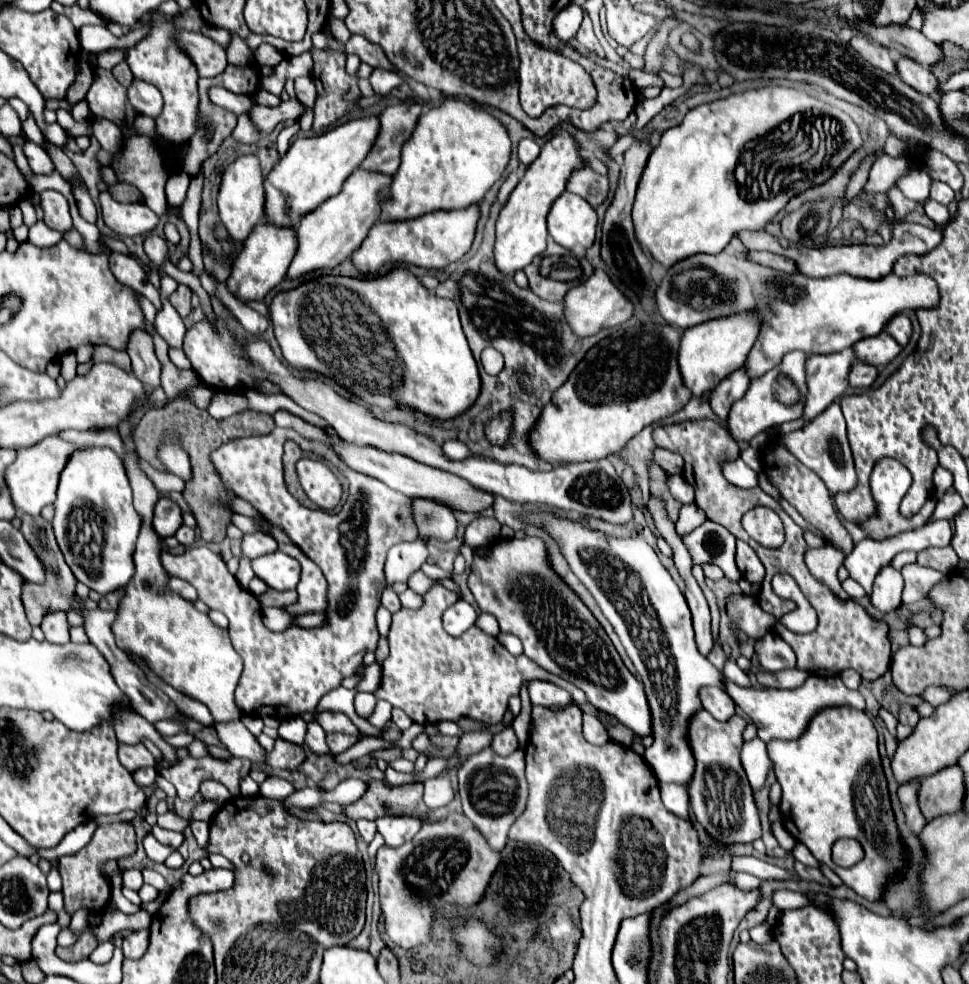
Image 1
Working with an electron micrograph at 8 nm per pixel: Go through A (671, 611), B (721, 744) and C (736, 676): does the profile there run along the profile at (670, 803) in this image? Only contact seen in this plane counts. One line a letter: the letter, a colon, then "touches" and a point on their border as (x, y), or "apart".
A: touches (673, 782)
B: touches (688, 801)
C: apart

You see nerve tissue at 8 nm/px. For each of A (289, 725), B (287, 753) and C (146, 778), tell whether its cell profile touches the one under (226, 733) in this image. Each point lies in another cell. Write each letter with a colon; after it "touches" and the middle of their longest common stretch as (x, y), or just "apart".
A: apart
B: touches (263, 758)
C: apart

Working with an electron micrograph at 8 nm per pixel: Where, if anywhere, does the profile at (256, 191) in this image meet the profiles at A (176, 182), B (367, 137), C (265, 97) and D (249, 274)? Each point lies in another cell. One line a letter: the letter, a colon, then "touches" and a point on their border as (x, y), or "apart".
A: apart
B: touches (265, 199)
C: apart
D: touches (251, 231)

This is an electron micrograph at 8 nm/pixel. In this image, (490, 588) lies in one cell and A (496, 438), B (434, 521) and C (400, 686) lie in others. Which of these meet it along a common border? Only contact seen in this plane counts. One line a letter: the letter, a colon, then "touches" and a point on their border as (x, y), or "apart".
A: apart
B: apart
C: touches (534, 661)

